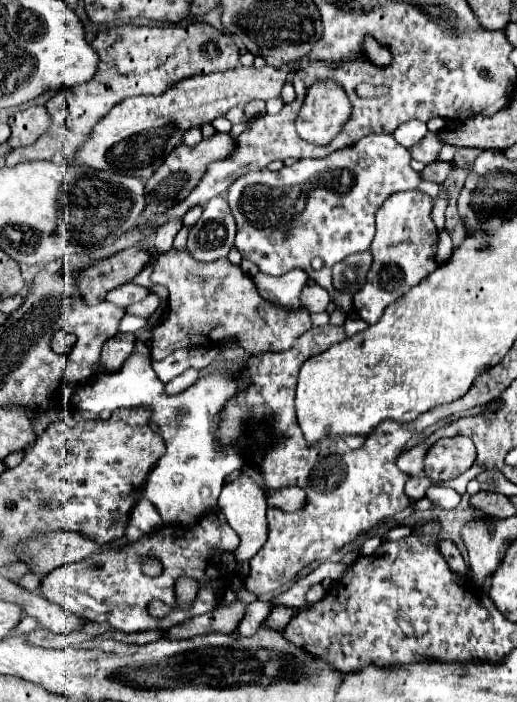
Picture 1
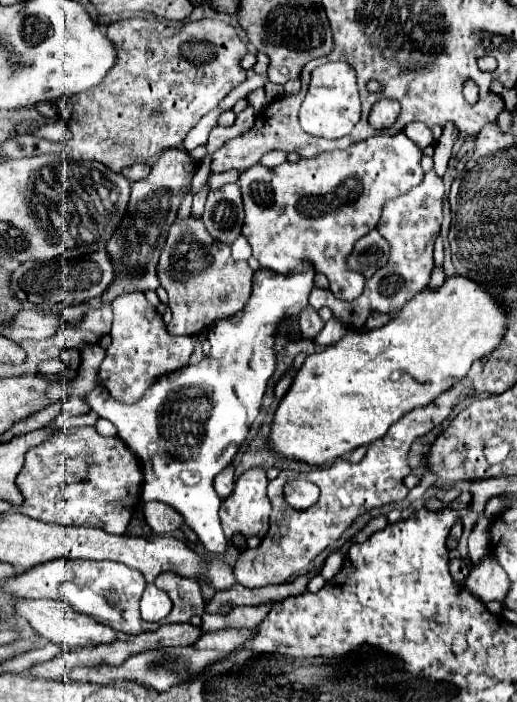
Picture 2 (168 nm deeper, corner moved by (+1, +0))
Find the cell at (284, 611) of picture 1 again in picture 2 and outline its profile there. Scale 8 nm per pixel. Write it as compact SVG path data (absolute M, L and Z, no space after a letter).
M221 629L215 633L205 633L195 641L195 649L215 649L215 651L223 651L229 653L231 649L235 649L235 645L241 645L241 639L249 639L253 637L255 629Z

